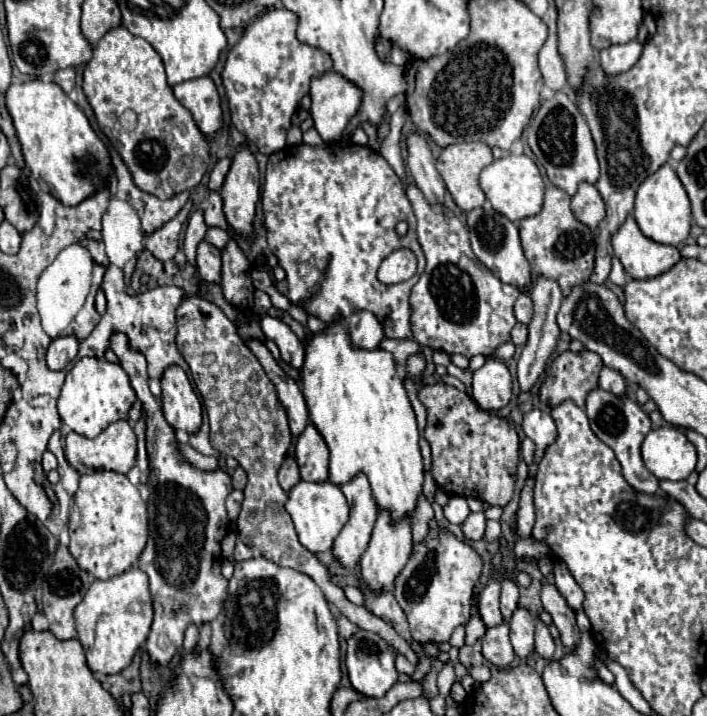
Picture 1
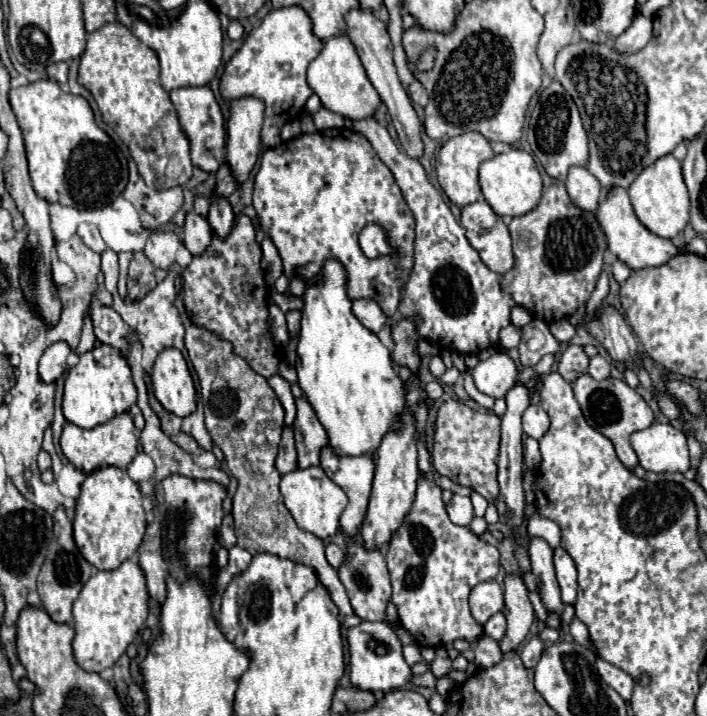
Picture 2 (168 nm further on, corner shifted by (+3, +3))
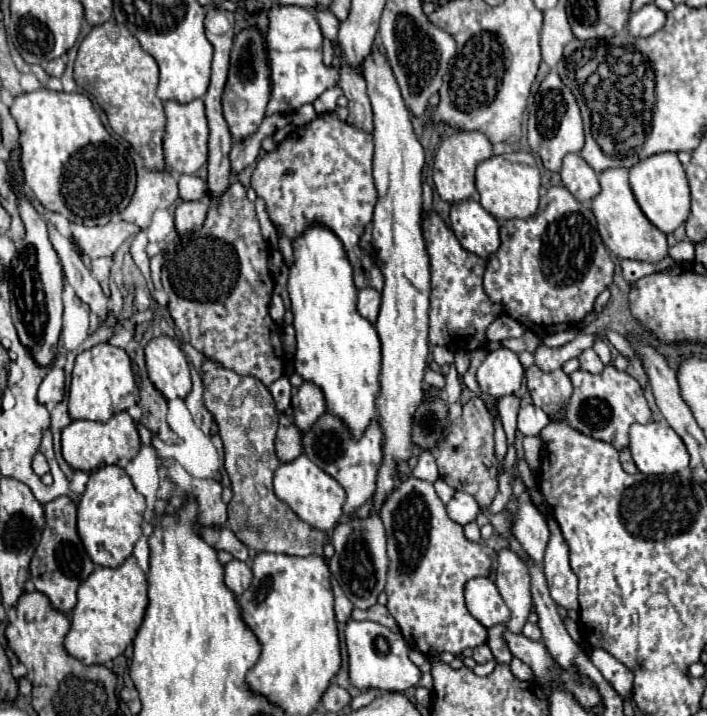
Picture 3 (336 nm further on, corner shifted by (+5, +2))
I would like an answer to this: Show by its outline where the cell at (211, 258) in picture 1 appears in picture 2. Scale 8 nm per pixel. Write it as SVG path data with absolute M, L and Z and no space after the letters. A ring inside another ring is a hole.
M186 213L186 221L184 221L184 245L188 247L188 251L192 255L202 253L210 241L212 241L212 227L208 225L206 217L198 215L198 213Z

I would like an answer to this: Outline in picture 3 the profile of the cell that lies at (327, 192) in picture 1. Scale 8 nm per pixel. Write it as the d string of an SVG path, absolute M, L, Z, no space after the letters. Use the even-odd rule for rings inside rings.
M332 112L320 114L316 120L290 132L276 150L266 152L258 160L258 166L252 172L252 188L266 202L266 212L278 230L278 236L296 242L312 224L332 230L342 240L346 256L354 268L356 288L376 288L380 292L384 276L374 260L358 248L358 240L364 226L372 220L378 200L378 190L372 178L372 160L374 140L370 134L348 122L340 122Z

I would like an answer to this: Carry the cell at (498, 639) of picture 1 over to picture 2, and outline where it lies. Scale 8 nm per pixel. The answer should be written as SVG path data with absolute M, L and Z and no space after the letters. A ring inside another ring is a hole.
M484 635L484 637L474 645L474 653L476 653L474 663L476 663L478 667L492 667L492 665L496 665L496 663L502 659L500 645L498 645L492 637L488 637L488 635Z

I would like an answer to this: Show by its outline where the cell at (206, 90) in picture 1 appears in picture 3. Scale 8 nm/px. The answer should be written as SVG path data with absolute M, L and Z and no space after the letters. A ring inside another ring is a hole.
M200 98L178 104L176 100L164 102L166 108L166 136L164 136L164 156L166 164L176 174L194 174L208 160L208 118L206 108Z

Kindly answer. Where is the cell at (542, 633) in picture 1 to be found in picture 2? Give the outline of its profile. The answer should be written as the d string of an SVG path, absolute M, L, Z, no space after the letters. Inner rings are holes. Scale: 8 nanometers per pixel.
M532 637L532 639L524 645L524 649L522 649L522 653L520 653L522 665L524 665L526 669L534 669L534 667L538 665L538 661L540 661L542 649L544 649L544 643L542 643L538 637Z

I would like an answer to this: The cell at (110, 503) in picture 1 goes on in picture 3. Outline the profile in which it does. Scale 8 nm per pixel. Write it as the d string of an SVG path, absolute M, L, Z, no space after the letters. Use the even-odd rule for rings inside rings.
M102 466L92 472L78 504L78 536L90 560L110 568L120 566L142 536L144 510L144 496L136 492L130 476L120 466Z

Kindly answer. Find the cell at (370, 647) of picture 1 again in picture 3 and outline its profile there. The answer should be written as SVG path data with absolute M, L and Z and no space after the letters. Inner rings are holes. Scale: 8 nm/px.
M350 620L345 627L344 636L350 656L350 682L356 688L404 692L412 686L418 686L422 674L418 666L412 664L412 660L408 658L408 646L400 632L392 632L390 628L372 620Z

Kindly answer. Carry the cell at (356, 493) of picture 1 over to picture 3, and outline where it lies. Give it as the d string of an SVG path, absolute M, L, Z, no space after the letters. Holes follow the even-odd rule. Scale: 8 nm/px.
M322 414L322 418L310 428L310 432L304 434L302 446L304 446L304 454L346 490L344 514L354 516L356 510L368 498L372 498L376 486L376 474L382 462L382 432L378 420L372 420L372 424L368 426L368 430L360 440L352 440L348 428L336 416Z

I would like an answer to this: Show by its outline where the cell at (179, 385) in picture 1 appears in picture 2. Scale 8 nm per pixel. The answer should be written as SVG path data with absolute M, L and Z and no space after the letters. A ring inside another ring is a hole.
M178 349L158 353L152 367L152 391L162 407L178 417L186 417L196 409L194 381Z

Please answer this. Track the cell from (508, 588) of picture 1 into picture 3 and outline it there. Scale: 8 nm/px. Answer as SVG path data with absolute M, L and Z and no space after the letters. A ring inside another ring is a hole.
M496 624L496 626L488 628L488 646L490 646L490 650L498 662L510 662L512 660L512 652L504 640L504 632L506 632L504 624Z

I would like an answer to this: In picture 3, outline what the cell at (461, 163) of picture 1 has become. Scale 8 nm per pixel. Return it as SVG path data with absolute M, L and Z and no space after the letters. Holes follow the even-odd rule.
M454 132L452 136L444 138L436 156L434 156L434 186L440 194L442 200L446 202L460 202L460 200L468 200L476 194L476 186L474 186L474 170L476 166L492 156L492 144L490 140L482 134L482 132Z

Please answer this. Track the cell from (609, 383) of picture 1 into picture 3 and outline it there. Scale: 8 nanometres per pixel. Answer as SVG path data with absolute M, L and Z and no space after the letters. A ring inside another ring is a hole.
M588 348L588 350L584 350L582 354L580 354L580 368L582 370L586 370L586 372L590 372L590 374L600 374L602 370L604 370L604 364L602 364L602 360L598 358L598 354L592 350L592 348Z

